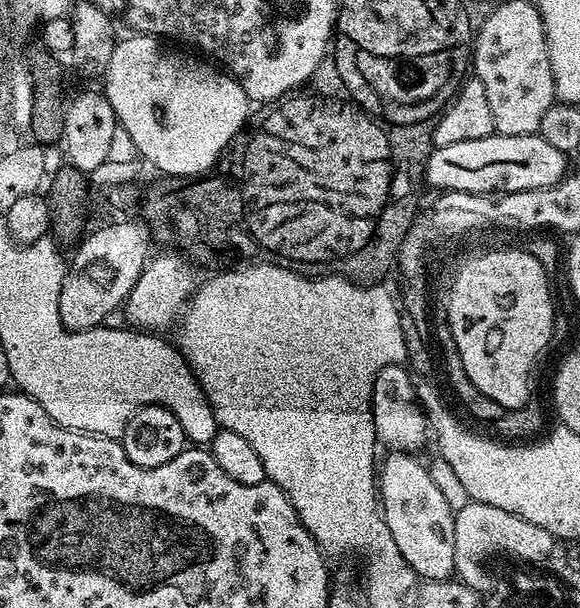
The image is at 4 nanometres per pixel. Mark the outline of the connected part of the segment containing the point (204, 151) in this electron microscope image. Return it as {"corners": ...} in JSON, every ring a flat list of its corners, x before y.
{"corners":[[134,33,128,35,128,38,122,38,115,44,112,51,112,58,108,61,108,69,102,76,102,92,106,96,107,101,112,105,112,109,116,115,117,124,124,128,132,141,136,144,139,156,146,159,152,166,162,171,165,176,186,176,193,175,195,177,205,174,217,162,219,155,225,151,226,146,246,125,250,115,250,100,243,91,243,87,235,81,232,75,220,70,217,66,210,64,207,60,198,58,193,54,186,55,184,53,174,53,164,49,165,44,155,36]]}

